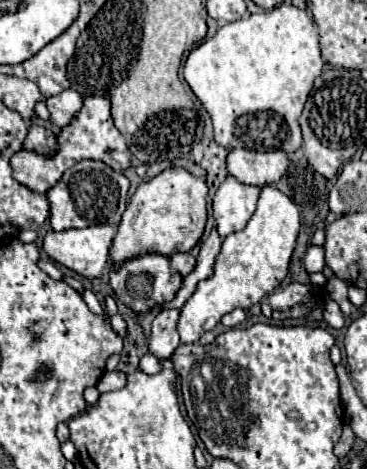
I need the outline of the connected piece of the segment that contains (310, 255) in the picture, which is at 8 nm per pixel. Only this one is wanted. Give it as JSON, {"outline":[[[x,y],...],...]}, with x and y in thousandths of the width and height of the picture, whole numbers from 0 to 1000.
{"outline":[[[842,527],[837,531],[837,544],[826,552],[826,565],[837,574],[837,582],[864,582],[864,578],[880,578],[880,565],[886,565],[886,548],[880,548],[880,527]]]}

